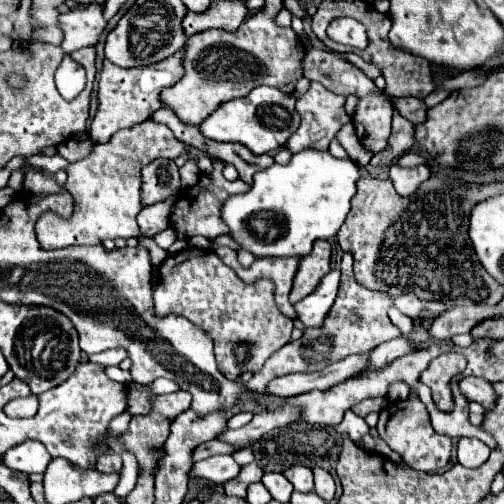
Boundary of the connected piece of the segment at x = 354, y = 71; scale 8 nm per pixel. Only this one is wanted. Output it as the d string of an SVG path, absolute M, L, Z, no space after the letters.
M309 48L303 58L303 72L305 78L311 82L323 84L327 90L335 94L355 94L355 96L369 96L371 92L383 92L369 80L359 68L349 64L343 56L333 54L329 50Z

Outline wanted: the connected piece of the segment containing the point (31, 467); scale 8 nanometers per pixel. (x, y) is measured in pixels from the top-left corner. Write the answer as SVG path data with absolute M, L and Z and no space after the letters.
M27 440L23 444L17 444L15 448L9 448L1 458L1 462L7 468L23 474L35 474L35 472L43 474L49 460L51 460L49 452L37 440Z

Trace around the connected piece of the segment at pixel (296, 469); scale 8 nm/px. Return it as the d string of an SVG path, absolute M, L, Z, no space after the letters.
M291 466L283 470L283 476L295 486L297 492L311 492L313 490L313 474L307 466Z

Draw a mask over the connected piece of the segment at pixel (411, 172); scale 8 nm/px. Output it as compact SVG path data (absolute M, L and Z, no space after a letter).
M421 164L421 166L415 166L415 168L407 168L407 170L391 166L389 170L391 170L389 178L391 178L395 190L399 192L399 196L411 196L419 188L419 184L423 184L431 176L433 166Z

